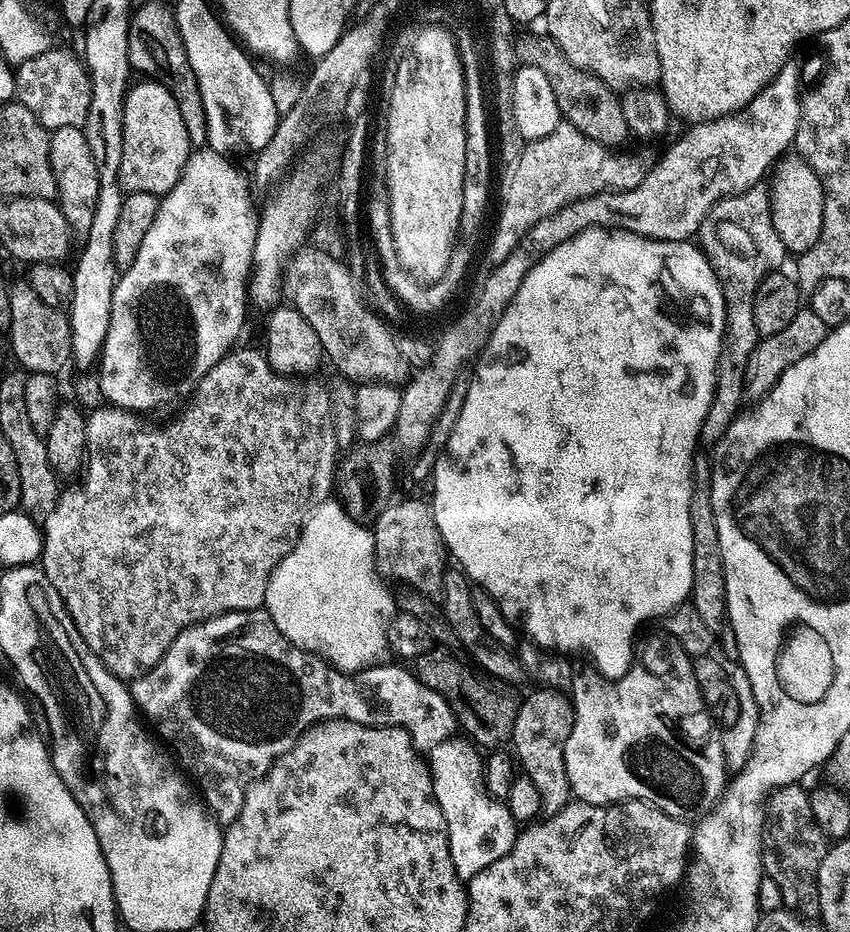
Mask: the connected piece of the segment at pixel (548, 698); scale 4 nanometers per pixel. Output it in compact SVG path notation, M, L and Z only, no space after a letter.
M540 686L540 689L537 692L532 692L529 696L525 695L523 699L520 701L520 709L518 710L518 714L516 715L516 721L514 722L514 726L512 727L512 734L510 737L510 744L513 744L516 747L516 756L515 759L518 761L520 759L520 764L522 767L523 775L529 776L538 788L538 792L541 794L541 802L543 804L543 811L545 813L551 814L553 812L561 812L561 810L567 806L570 802L570 789L568 786L568 779L566 778L566 762L564 761L564 747L566 746L566 738L570 738L570 730L572 729L572 723L574 722L574 714L576 713L575 709L572 708L571 699L567 695L564 696L557 690L555 687L552 686Z

